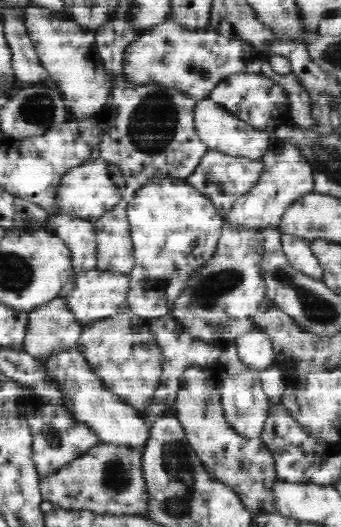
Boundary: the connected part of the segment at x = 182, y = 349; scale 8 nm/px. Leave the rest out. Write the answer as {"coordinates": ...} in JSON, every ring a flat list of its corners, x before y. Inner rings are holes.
{"coordinates":[[165,314,160,318,156,318,156,320,151,319,149,326,152,336,156,338,156,344,160,346,160,352,164,354,164,370,162,370,160,386,158,386,158,390,156,390,154,396,156,400,152,400,150,408,146,410,148,414,142,414,141,416,146,422,154,422,154,420,160,418,160,416,164,416,164,414,168,413,168,410,172,412,170,406,173,406,174,400,176,400,178,391,180,390,182,372,184,372,188,366,204,366,204,364,208,364,208,362,210,362,210,365,216,363,218,362,218,358,222,356,222,352,220,352,218,348,212,348,210,344,204,344,204,342,200,342,200,340,192,340,192,338,184,332,182,324,178,324,170,314]]}

